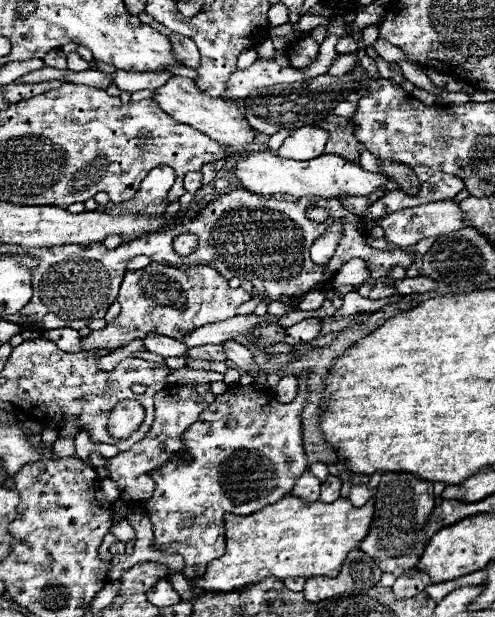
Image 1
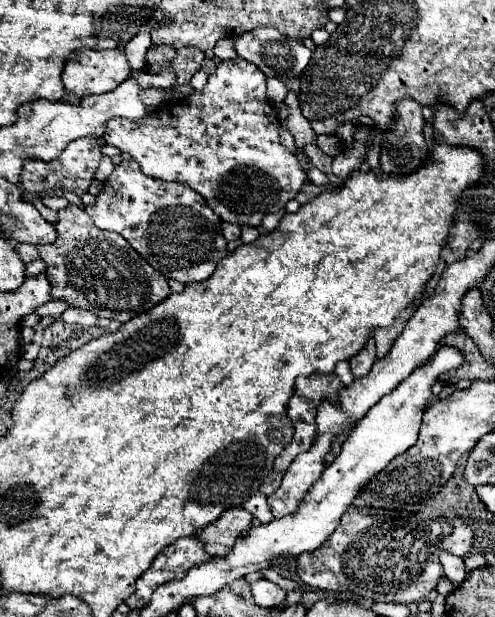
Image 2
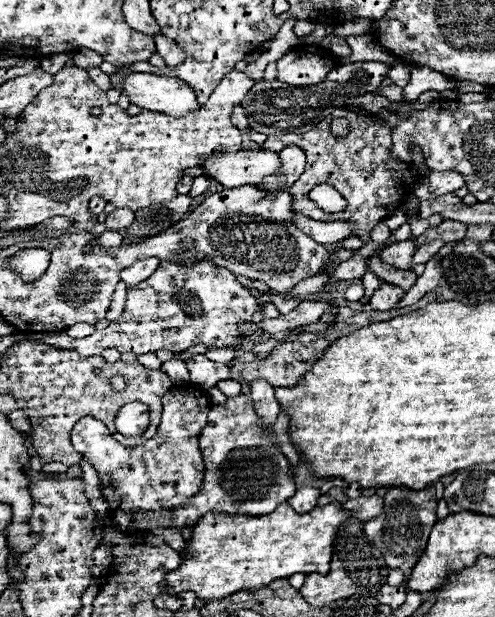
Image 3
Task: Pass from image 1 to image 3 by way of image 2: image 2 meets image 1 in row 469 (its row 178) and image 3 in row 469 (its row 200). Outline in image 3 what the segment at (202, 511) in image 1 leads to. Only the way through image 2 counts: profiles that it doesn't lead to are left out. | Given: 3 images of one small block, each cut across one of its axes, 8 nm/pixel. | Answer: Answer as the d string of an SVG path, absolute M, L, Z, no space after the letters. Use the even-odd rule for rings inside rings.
M244 394L236 398L228 398L220 406L212 406L212 410L208 412L208 424L200 434L200 450L204 454L204 466L206 466L204 486L200 494L192 498L192 502L172 510L170 516L176 530L182 530L186 520L190 520L190 524L194 526L196 520L208 512L230 514L230 516L260 516L260 514L264 516L268 512L274 512L278 504L286 502L296 492L296 484L288 474L288 460L272 446L268 434L264 434L264 430L260 428L260 418L252 408L252 400Z

